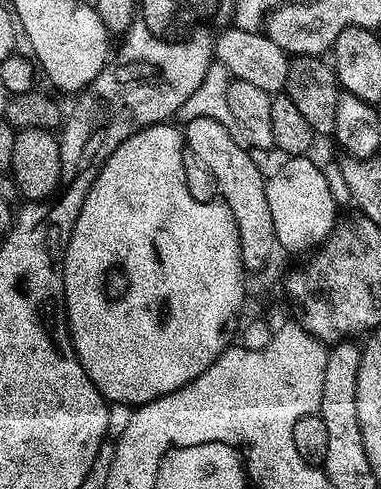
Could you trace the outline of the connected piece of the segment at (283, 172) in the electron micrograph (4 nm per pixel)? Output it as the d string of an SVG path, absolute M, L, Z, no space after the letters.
M312 156L290 157L265 182L267 207L271 207L271 220L275 222L277 244L289 253L304 249L316 250L324 245L339 220L339 201L335 189L329 186L325 173L312 161Z

